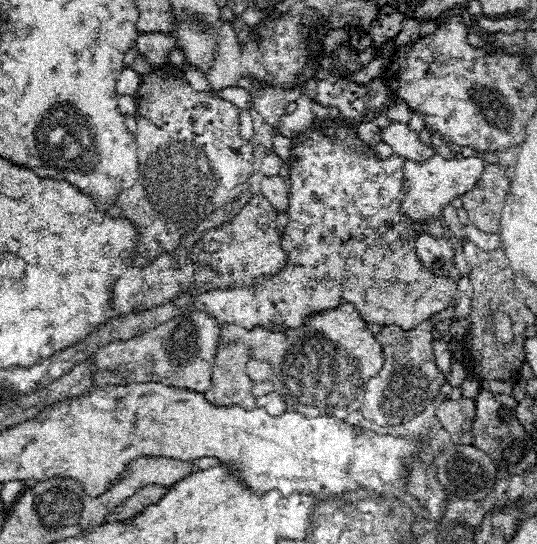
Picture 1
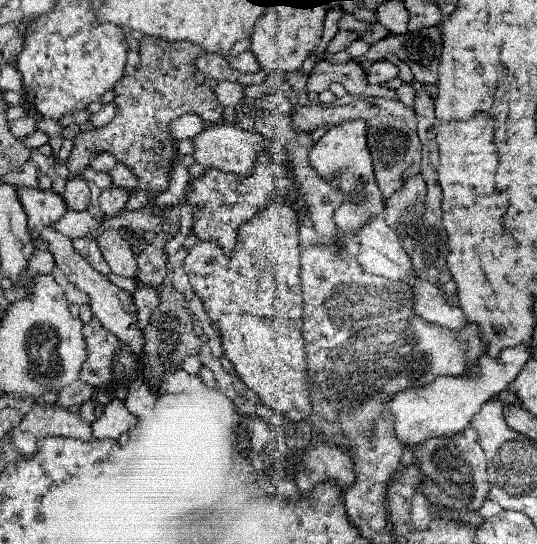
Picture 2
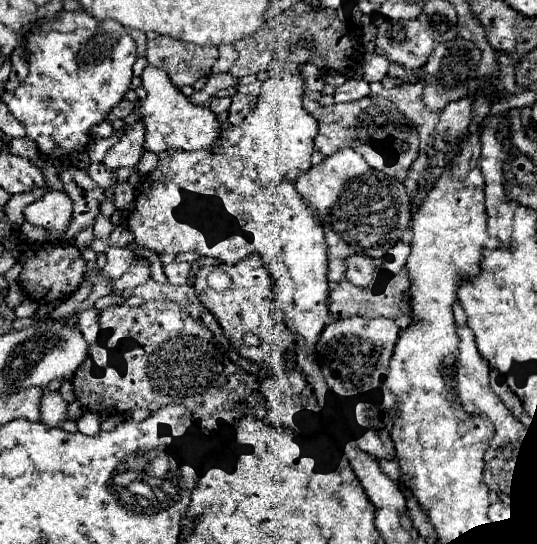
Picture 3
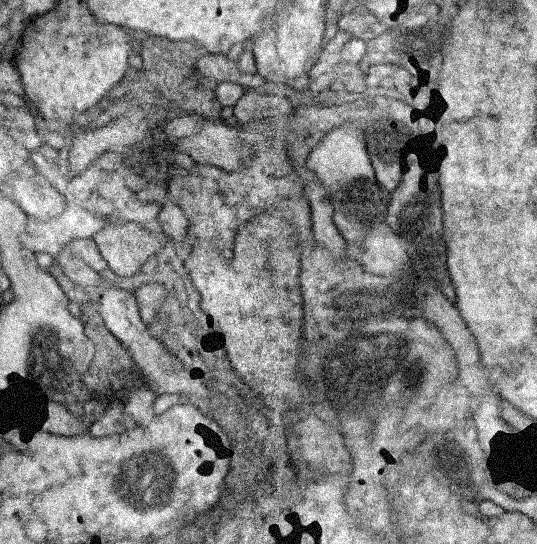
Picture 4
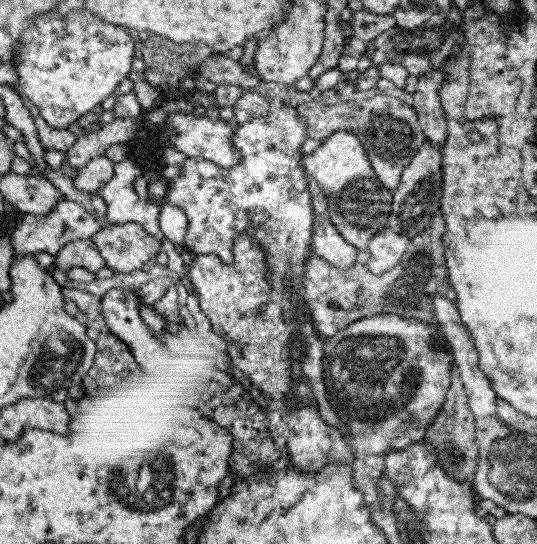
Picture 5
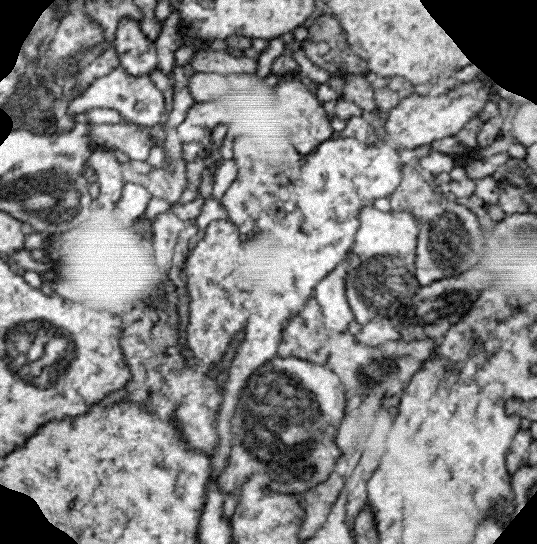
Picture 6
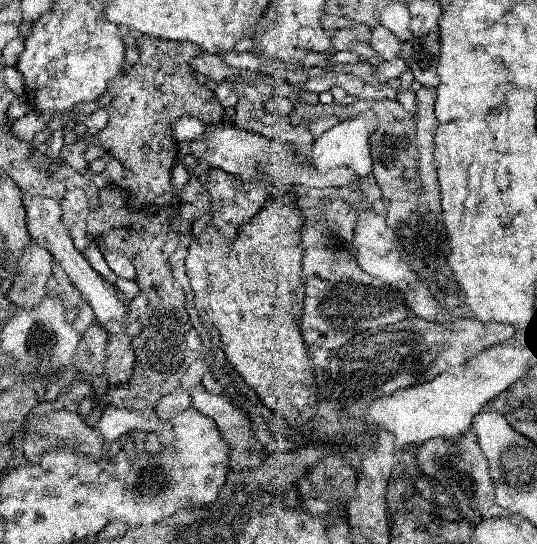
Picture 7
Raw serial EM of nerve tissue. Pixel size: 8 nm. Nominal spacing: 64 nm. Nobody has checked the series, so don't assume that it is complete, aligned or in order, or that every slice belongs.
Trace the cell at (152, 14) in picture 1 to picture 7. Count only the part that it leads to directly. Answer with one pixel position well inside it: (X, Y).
(61, 428)

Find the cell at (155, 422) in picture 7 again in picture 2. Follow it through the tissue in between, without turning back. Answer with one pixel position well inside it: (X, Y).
(117, 420)

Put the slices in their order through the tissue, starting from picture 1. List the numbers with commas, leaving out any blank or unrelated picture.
1, 3, 6, 5, 4, 2, 7

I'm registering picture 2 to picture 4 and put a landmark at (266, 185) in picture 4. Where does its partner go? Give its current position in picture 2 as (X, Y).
(266, 185)

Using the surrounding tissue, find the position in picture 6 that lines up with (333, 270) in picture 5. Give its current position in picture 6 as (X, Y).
(319, 312)

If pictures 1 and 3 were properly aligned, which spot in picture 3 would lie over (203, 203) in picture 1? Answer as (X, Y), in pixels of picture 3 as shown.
(203, 341)

